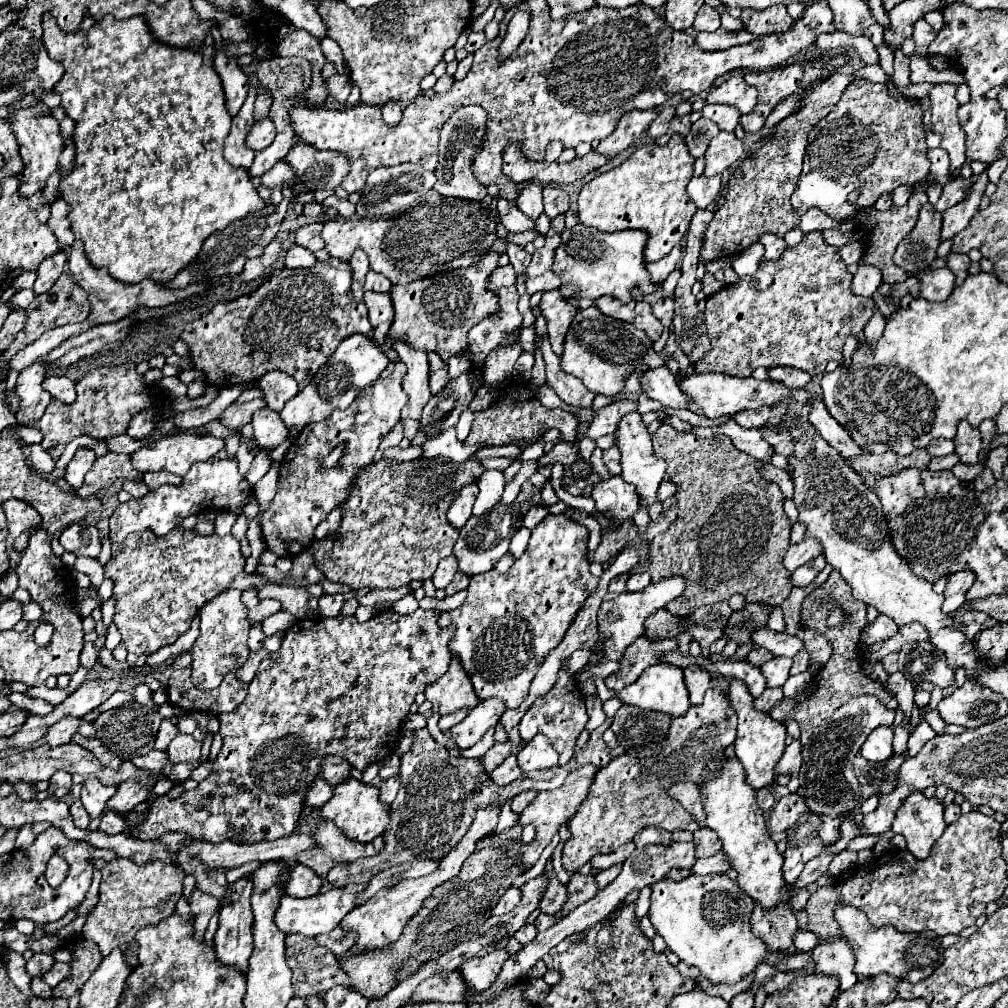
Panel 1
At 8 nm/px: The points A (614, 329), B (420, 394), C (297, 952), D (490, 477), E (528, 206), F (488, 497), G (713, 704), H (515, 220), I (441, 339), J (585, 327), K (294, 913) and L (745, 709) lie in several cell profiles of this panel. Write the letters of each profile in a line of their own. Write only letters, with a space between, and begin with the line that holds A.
A J
B
C
D F
E
G
H
I
K
L

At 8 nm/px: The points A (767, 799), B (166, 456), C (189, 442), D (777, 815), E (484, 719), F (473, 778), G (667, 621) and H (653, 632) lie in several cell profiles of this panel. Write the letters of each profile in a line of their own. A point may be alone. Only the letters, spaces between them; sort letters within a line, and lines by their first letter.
A
B C
D
E
F
G H

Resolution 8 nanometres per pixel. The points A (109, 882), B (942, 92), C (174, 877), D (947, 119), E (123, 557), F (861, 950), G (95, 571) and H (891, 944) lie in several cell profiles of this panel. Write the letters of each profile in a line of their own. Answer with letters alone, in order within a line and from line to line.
A C
B D
E
F H
G

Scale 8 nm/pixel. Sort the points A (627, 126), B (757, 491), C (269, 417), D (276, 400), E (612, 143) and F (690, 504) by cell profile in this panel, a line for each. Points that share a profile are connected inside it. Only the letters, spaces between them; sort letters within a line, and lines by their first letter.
A E
B F
C
D

